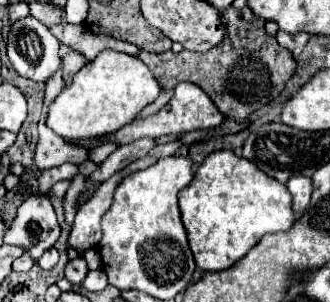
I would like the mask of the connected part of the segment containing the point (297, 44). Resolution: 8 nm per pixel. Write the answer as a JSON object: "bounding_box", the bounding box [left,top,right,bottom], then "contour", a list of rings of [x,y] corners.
{"bounding_box":[276,30,310,52],"contour":[[[278,30],[276,38],[278,38],[278,44],[280,44],[280,46],[284,46],[284,48],[288,48],[288,50],[292,50],[292,52],[298,52],[300,48],[304,48],[304,46],[306,46],[306,42],[308,42],[310,34],[308,34],[308,32],[290,34],[290,32]]]}

